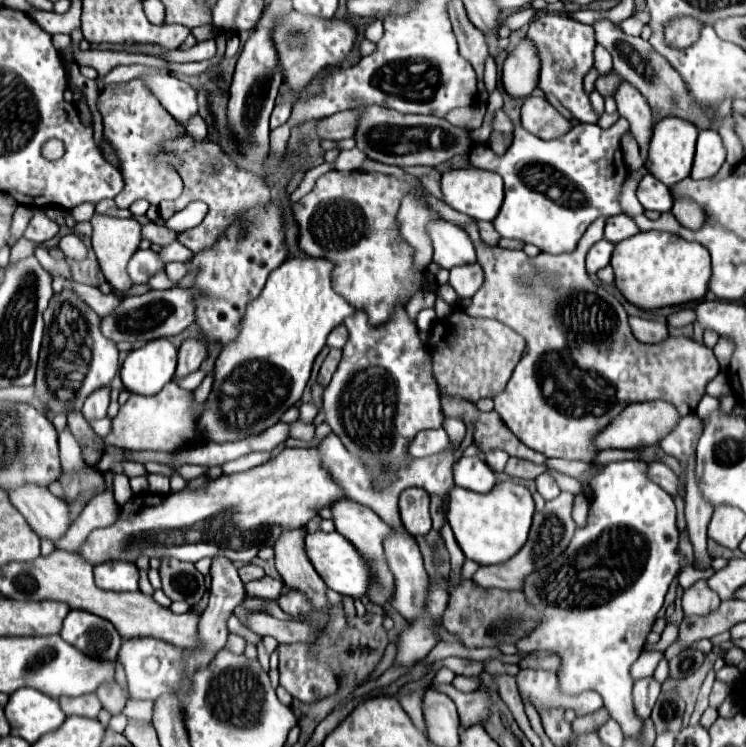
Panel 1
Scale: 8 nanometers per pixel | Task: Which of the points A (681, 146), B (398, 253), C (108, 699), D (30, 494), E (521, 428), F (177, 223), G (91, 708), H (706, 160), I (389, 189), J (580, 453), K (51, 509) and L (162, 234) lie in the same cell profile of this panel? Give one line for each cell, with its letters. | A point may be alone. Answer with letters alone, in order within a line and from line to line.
A
B I
C
D K
E J
F
G
H
L

